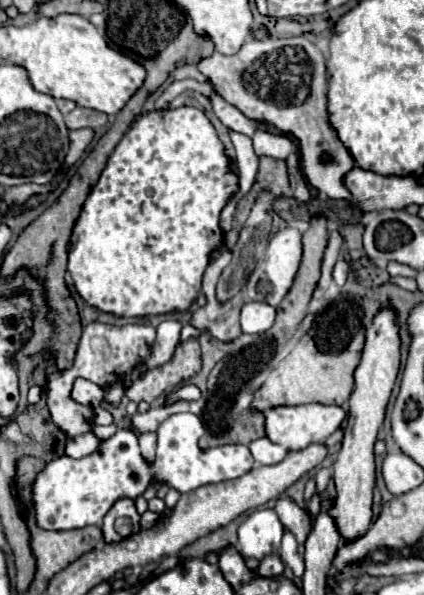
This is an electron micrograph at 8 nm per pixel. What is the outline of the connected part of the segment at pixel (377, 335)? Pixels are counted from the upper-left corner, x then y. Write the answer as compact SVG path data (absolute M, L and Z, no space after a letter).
M381 310L365 336L365 348L361 362L355 370L355 386L349 398L349 418L343 432L343 444L337 452L337 460L333 464L333 478L337 486L337 498L333 506L333 518L341 532L341 540L353 540L353 536L361 536L365 528L369 528L373 512L373 488L375 488L375 458L373 444L377 440L377 432L383 426L385 408L399 372L399 330L395 326L393 310Z

